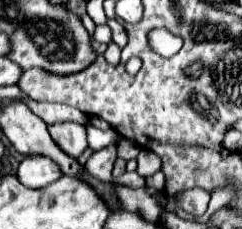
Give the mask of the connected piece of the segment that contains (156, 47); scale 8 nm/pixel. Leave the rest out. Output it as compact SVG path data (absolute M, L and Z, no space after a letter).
M163 28L151 30L148 34L148 40L151 49L162 57L173 56L183 45L181 37L173 35Z

